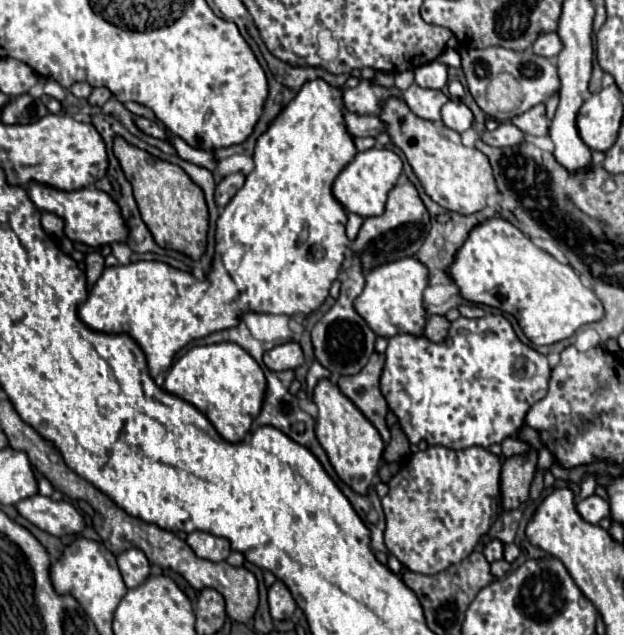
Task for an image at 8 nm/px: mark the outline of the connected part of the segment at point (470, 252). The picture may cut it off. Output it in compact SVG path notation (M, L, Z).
M488 219L474 227L450 267L464 299L496 307L516 317L520 329L534 345L552 345L570 339L582 325L600 321L604 307L570 265L538 249L530 237L504 219Z

